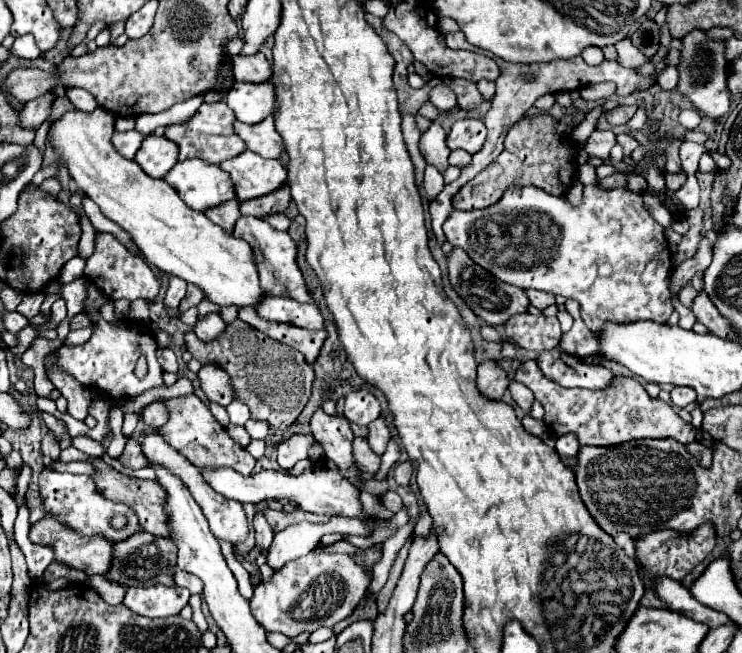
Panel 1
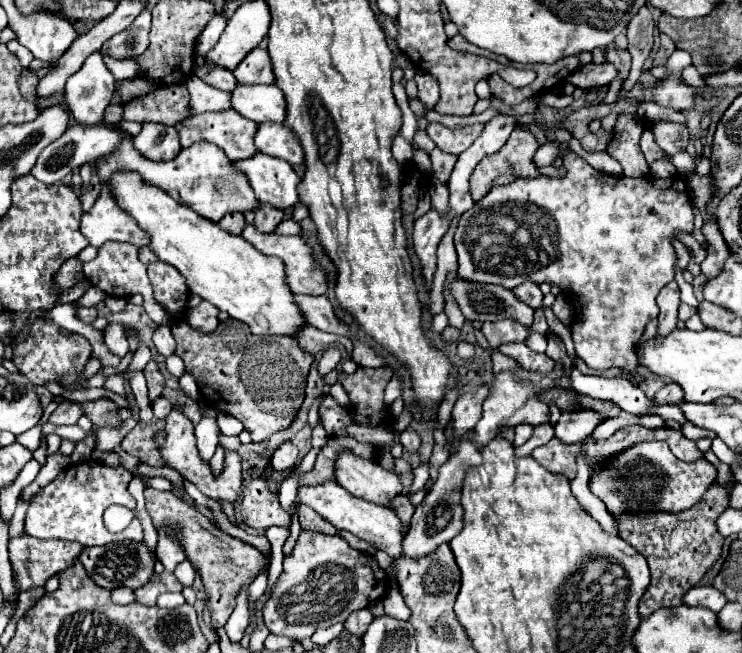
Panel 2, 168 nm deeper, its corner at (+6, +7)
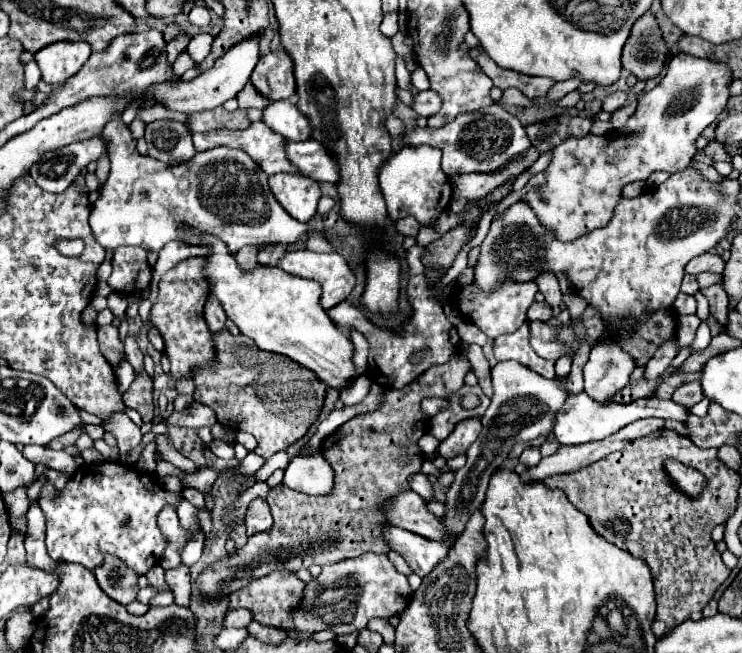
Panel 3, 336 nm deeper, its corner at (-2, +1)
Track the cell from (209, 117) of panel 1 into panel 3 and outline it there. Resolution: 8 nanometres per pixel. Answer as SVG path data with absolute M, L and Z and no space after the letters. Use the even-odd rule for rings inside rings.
M252 122L250 128L246 130L210 130L210 132L202 132L202 134L192 134L194 138L194 148L198 152L202 150L210 150L216 146L228 146L228 148L240 148L244 150L266 174L278 174L278 172L288 172L288 174L300 174L300 170L296 170L292 166L292 162L288 162L288 156L284 154L284 138L280 134L276 134L274 130L270 130L264 122Z

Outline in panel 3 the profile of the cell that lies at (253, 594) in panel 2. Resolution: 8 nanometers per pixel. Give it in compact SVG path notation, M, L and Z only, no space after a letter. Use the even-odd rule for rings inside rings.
M228 610L222 622L222 628L244 628L252 620L252 614L248 610Z

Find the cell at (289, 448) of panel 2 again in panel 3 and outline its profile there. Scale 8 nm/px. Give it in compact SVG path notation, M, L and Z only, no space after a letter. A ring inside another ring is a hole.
M320 452L316 456L294 456L284 470L284 486L310 496L324 496L332 492L334 472Z

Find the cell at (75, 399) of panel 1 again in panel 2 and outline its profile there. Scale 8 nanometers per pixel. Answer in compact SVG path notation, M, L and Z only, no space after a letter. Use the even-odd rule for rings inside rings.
M64 400L50 414L50 422L52 424L76 424L80 416L82 416L82 402Z

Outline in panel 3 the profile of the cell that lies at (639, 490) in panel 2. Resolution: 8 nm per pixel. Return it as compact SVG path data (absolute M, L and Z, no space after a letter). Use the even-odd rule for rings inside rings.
M666 460L666 472L668 472L668 476L672 478L672 482L684 492L684 494L688 494L688 496L698 496L700 492L702 492L702 488L706 486L706 480L704 480L704 476L698 472L698 470L694 470L694 468L690 468L690 466L682 466L680 462L676 462L676 460Z

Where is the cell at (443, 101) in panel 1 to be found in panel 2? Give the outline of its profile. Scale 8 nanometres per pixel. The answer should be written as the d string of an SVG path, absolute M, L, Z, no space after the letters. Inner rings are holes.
M418 70L414 80L418 84L418 100L424 102L428 108L436 106L436 102L440 100L440 86L436 84L436 78L428 72Z

